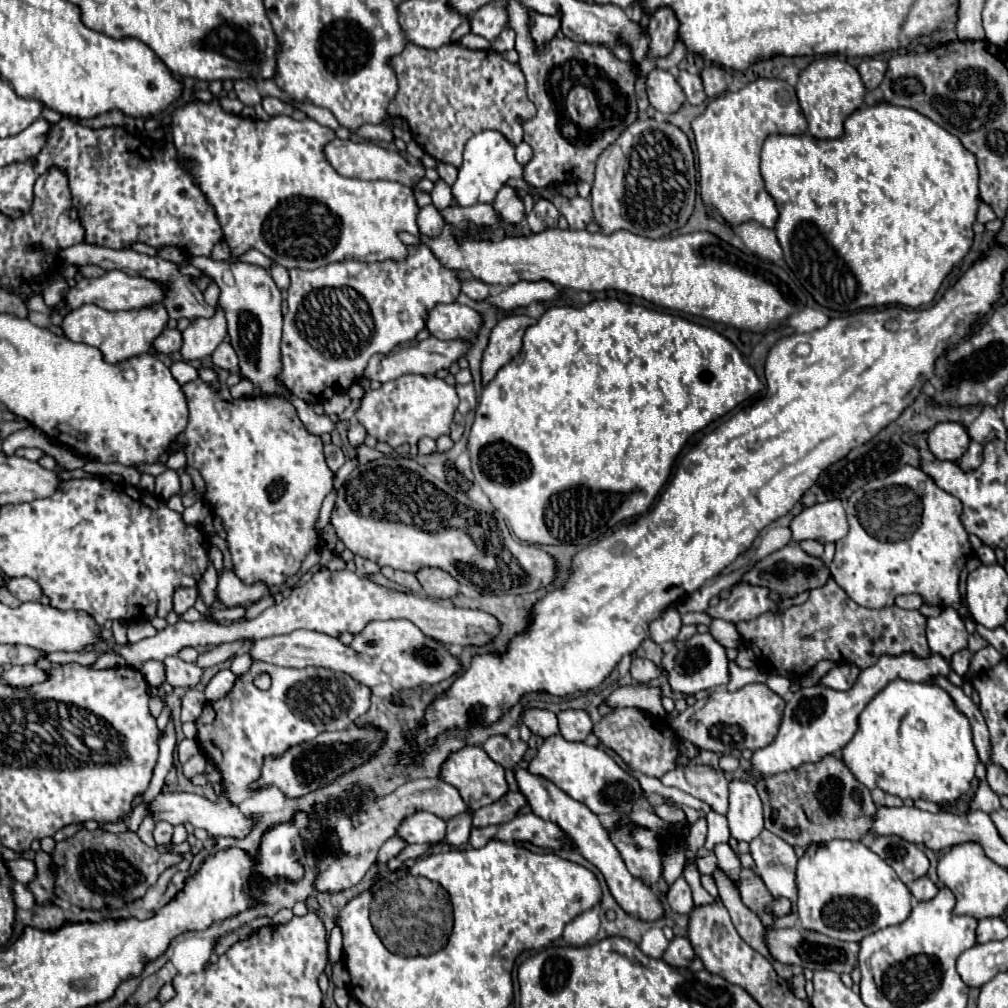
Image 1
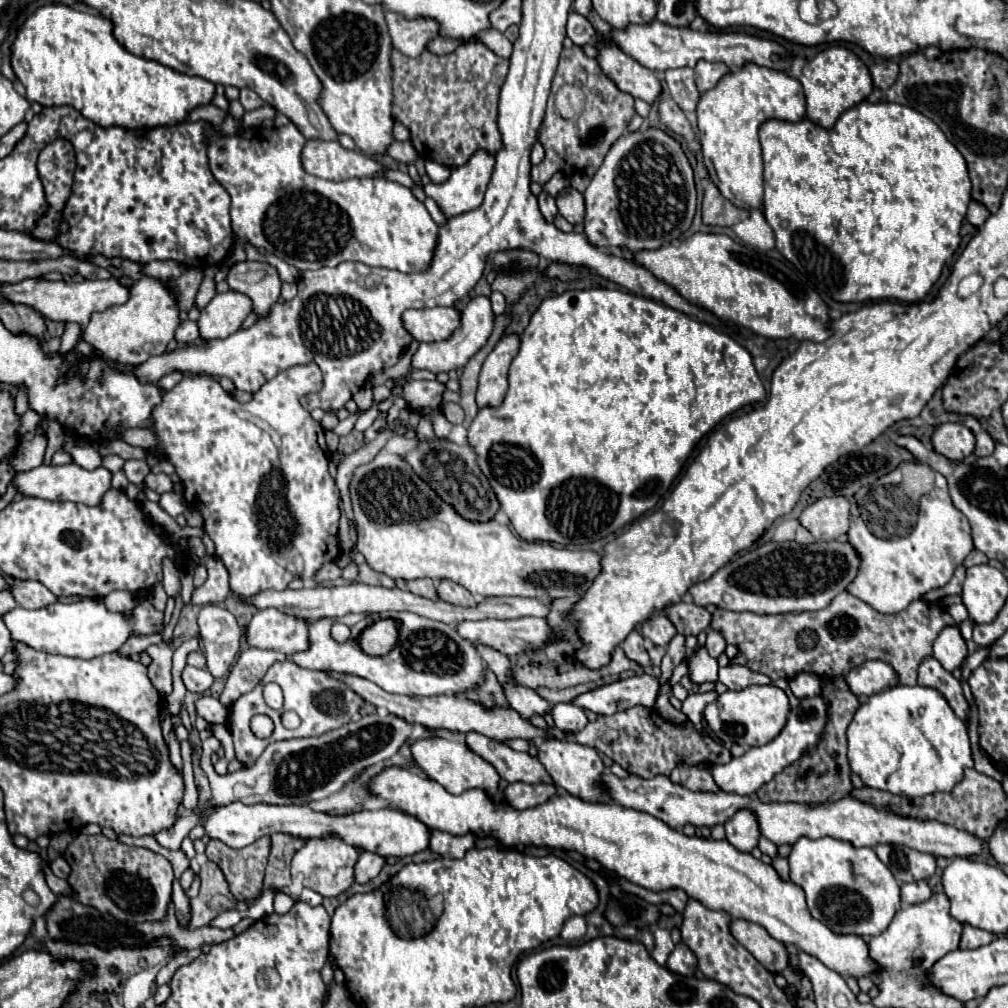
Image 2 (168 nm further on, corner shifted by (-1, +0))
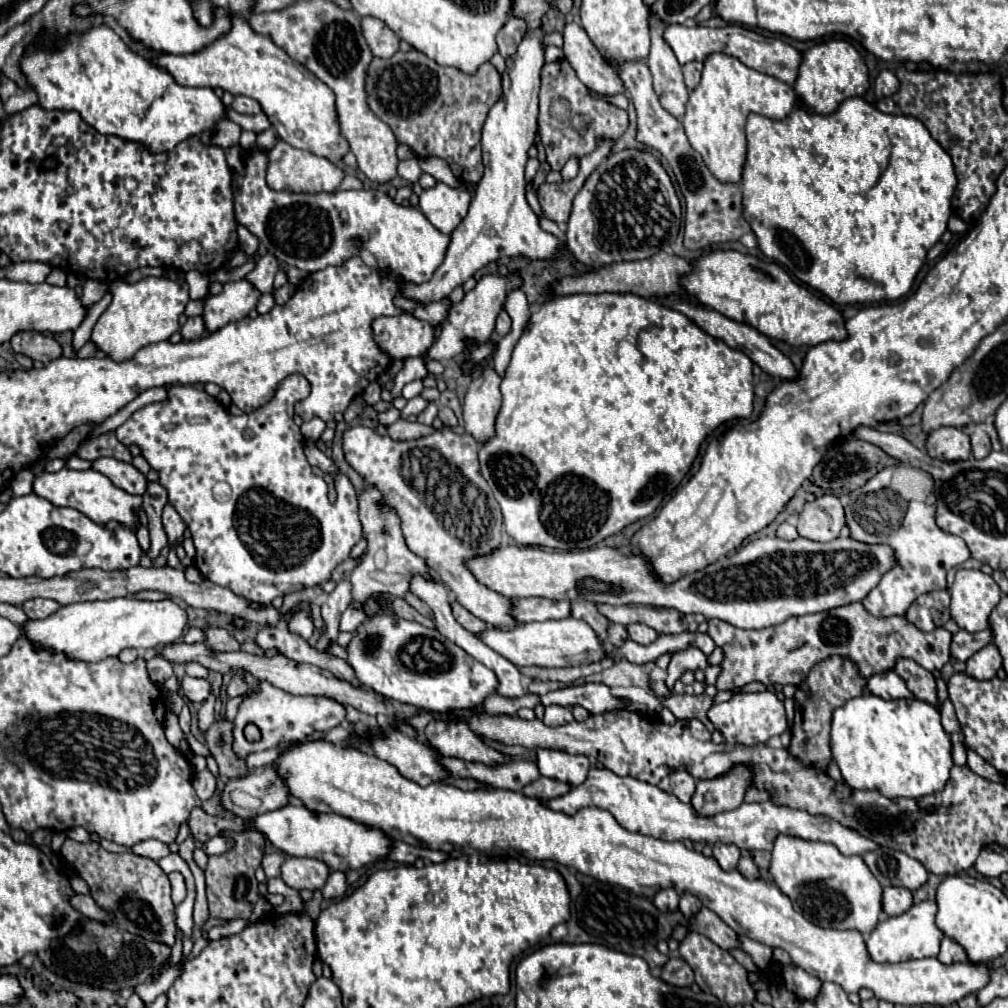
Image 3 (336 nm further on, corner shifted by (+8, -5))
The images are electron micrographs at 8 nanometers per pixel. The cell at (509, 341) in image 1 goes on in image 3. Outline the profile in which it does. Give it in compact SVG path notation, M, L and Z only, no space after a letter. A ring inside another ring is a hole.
M490 363L484 367L482 375L470 383L464 397L464 427L466 433L470 433L478 443L494 435L494 419L498 415L500 403L500 375Z

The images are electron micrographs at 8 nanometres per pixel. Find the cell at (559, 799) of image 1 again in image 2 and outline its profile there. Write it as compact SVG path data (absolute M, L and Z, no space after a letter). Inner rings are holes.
M467 732L465 744L483 760L487 760L497 774L507 782L551 782L545 766L537 756L527 752L517 752L503 742L491 740L479 732Z

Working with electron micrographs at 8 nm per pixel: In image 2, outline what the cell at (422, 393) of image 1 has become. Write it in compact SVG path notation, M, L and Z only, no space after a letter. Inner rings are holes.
M415 380L405 384L403 388L403 396L413 410L417 410L419 406L439 408L443 392L445 392L445 386L437 380Z

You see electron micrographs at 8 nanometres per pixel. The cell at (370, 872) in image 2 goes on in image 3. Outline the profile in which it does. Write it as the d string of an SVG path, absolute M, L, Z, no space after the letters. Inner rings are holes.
M334 871L334 873L328 877L328 881L326 881L324 889L322 889L322 895L324 895L326 899L336 899L336 897L342 897L342 895L346 893L346 889L348 889L346 875L344 875L342 871Z

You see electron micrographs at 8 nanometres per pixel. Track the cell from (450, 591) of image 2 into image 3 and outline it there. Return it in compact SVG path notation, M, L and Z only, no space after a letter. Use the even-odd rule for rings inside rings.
M456 599L452 601L452 613L454 613L454 617L456 617L456 621L466 629L466 631L470 631L470 633L480 633L482 629L486 629L486 623L482 621L482 619L478 619L478 617L474 617L470 611L466 611Z

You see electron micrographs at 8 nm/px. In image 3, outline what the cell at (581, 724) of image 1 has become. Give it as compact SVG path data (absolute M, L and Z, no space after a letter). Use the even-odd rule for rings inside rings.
M550 705L550 707L546 707L546 713L544 713L544 719L542 721L548 727L560 727L560 725L572 723L574 717L572 717L572 711L570 709L558 707L558 705Z

